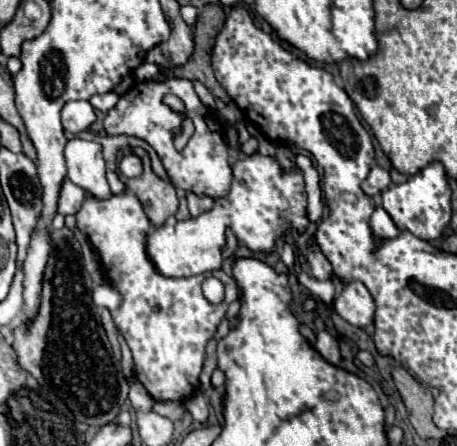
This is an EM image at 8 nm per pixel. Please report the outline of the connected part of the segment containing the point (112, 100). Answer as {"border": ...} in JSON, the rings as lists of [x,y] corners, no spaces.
{"border":[[[104,93],[104,95],[94,95],[92,99],[90,99],[90,105],[94,107],[94,109],[98,109],[98,111],[102,111],[102,113],[106,113],[106,111],[110,111],[114,105],[118,103],[118,95],[116,93]]]}

